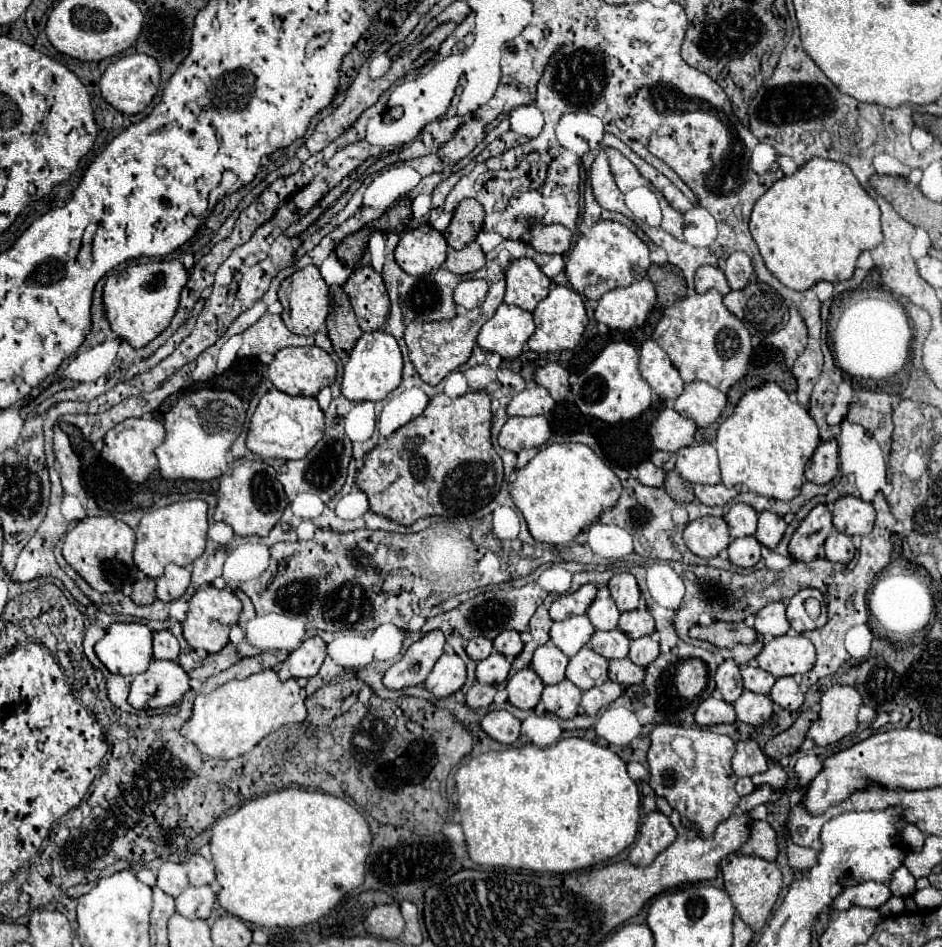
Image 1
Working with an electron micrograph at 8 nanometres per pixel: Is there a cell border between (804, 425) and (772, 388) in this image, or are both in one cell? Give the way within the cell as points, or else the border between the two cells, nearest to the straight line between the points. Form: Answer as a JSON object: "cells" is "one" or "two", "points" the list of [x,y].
{"cells":"one","points":[[782,412]]}

